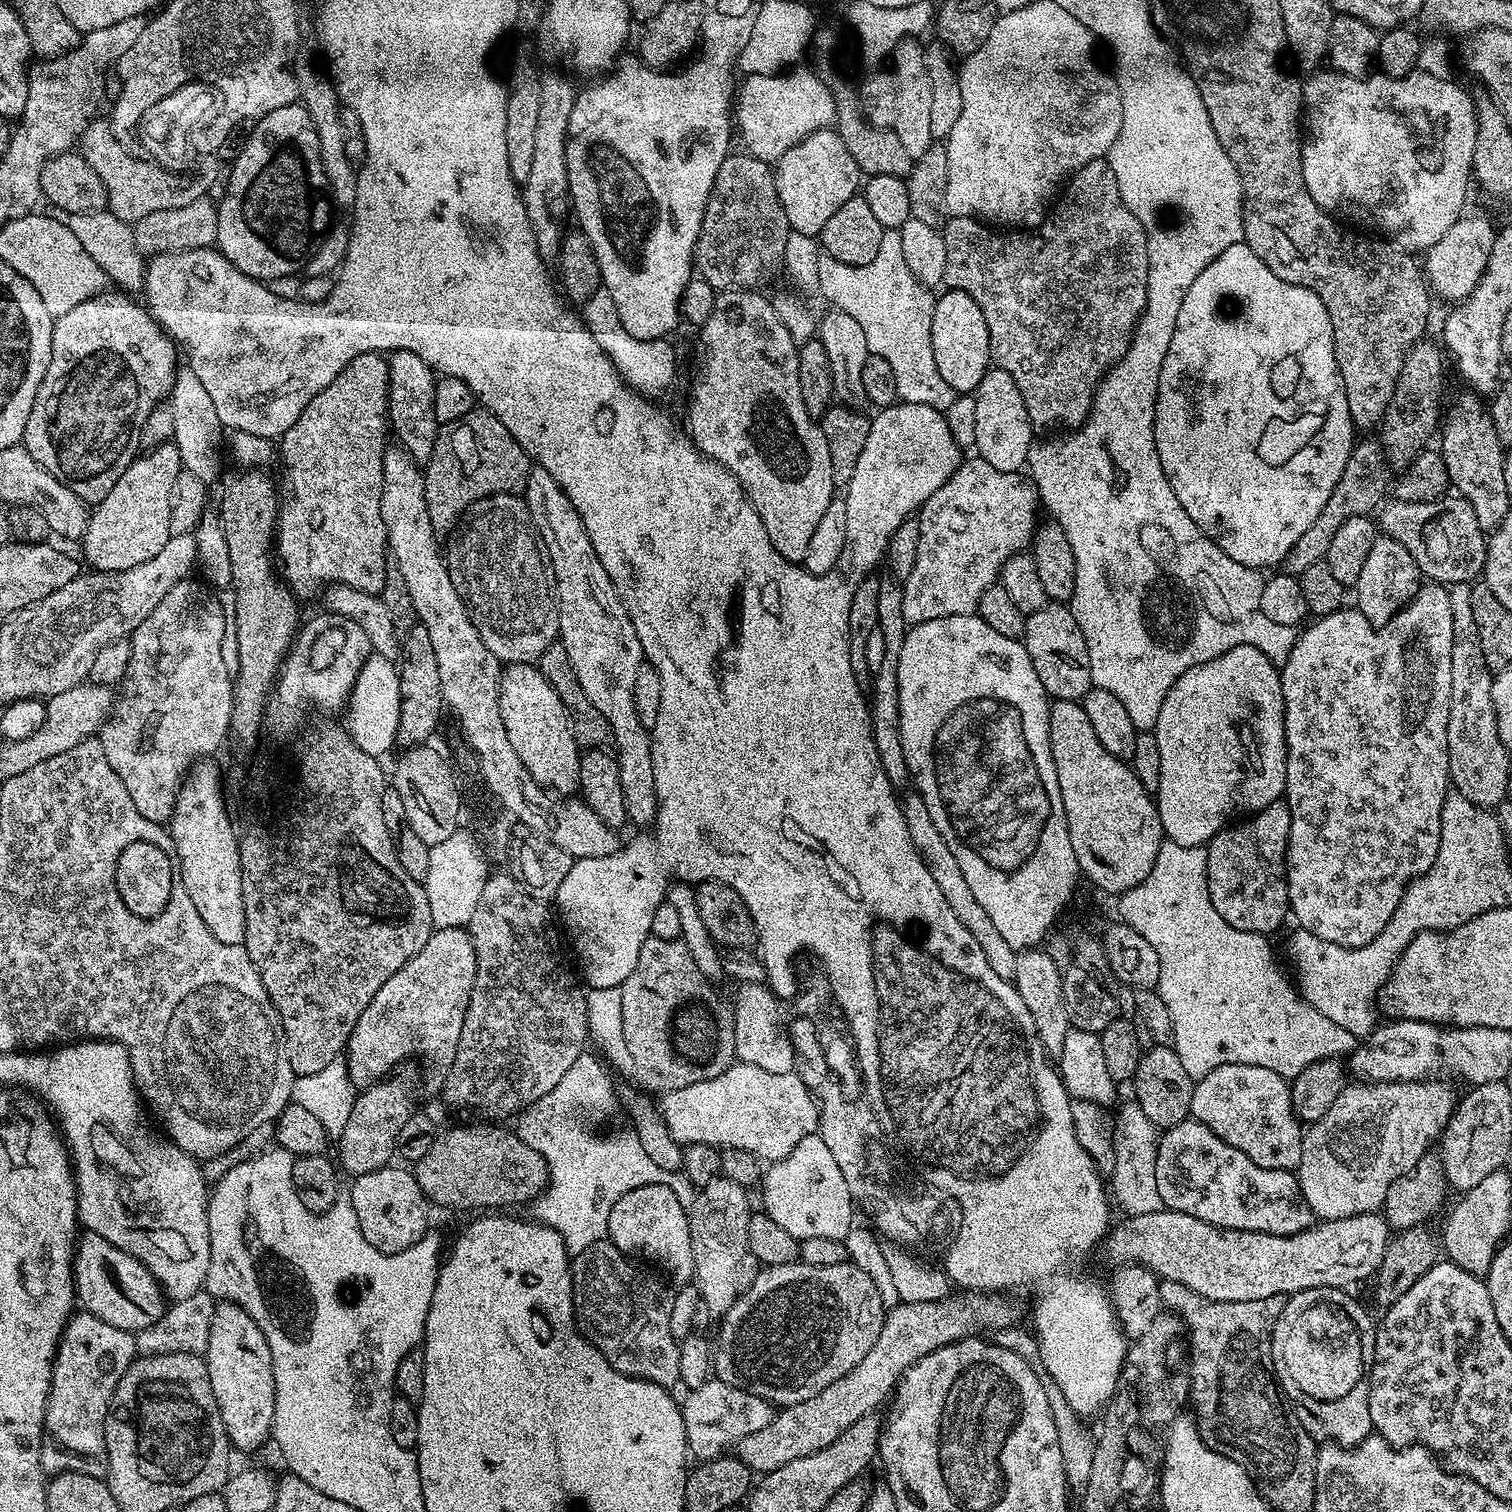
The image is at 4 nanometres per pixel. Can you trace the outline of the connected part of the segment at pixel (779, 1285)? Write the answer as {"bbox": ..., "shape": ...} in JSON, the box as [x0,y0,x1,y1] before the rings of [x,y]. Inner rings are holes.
{"bbox":[711,1262,886,1406],"shape":[[[797,1262],[761,1267],[754,1282],[740,1292],[736,1301],[730,1306],[730,1310],[719,1321],[720,1333],[716,1338],[714,1337],[714,1355],[711,1357],[711,1367],[714,1369],[715,1379],[726,1382],[730,1386],[738,1386],[750,1394],[758,1394],[760,1398],[766,1398],[774,1406],[800,1404],[806,1398],[814,1398],[814,1394],[826,1390],[826,1386],[830,1386],[830,1382],[838,1382],[838,1378],[842,1378],[842,1374],[854,1370],[854,1366],[858,1366],[858,1362],[862,1362],[862,1358],[866,1358],[866,1354],[870,1354],[874,1342],[878,1342],[878,1334],[882,1334],[885,1315],[886,1309],[878,1292],[878,1286],[870,1278],[870,1274],[866,1274],[866,1270],[862,1270],[854,1263],[849,1262],[838,1266],[810,1266]]]}

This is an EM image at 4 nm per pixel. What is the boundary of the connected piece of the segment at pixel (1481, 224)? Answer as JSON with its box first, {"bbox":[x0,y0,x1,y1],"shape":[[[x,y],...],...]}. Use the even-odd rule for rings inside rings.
{"bbox":[1422,215,1497,302],"shape":[[[1461,215],[1458,222],[1454,222],[1454,226],[1450,226],[1450,230],[1446,230],[1446,234],[1442,234],[1442,238],[1438,238],[1438,242],[1434,242],[1434,246],[1430,246],[1426,255],[1422,260],[1422,271],[1430,281],[1431,287],[1436,288],[1442,295],[1446,296],[1451,302],[1459,302],[1464,300],[1474,290],[1474,286],[1479,282],[1480,275],[1486,270],[1486,264],[1490,258],[1490,250],[1494,246],[1494,238],[1497,229],[1492,228],[1492,224],[1484,216],[1468,216]]]}

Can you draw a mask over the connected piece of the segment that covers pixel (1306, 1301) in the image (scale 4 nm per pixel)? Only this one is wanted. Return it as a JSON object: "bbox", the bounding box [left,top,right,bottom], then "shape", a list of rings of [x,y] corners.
{"bbox":[1272,1288,1377,1448],"shape":[[[1343,1288],[1293,1292],[1272,1327],[1272,1371],[1304,1429],[1317,1442],[1355,1448],[1374,1429],[1368,1405],[1368,1382],[1377,1325]]]}

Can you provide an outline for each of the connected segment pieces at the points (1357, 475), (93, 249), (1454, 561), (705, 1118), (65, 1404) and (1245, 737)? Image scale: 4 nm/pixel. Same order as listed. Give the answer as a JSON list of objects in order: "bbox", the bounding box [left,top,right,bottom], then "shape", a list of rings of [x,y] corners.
[{"bbox":[1282,439,1390,578],"shape":[[[1379,439],[1364,440],[1361,444],[1359,441],[1346,462],[1346,470],[1342,470],[1342,478],[1338,478],[1338,486],[1334,486],[1334,494],[1330,494],[1330,502],[1318,514],[1318,518],[1314,518],[1310,530],[1306,530],[1306,534],[1302,534],[1302,538],[1298,538],[1298,542],[1294,542],[1288,551],[1288,556],[1282,563],[1283,571],[1299,578],[1306,566],[1314,566],[1314,562],[1327,557],[1334,533],[1342,526],[1342,522],[1346,522],[1346,518],[1375,513],[1390,492],[1388,472],[1390,473],[1390,465],[1384,454],[1383,443]]]},{"bbox":[56,210,146,294],"shape":[[[58,210],[56,217],[76,235],[78,241],[96,261],[96,264],[104,270],[107,279],[110,279],[113,285],[130,294],[139,293],[143,289],[146,262],[143,253],[137,246],[135,231],[130,230],[130,226],[124,220],[107,210],[94,212]]]},{"bbox":[1378,494,1488,586],"shape":[[[1445,494],[1430,502],[1389,499],[1379,509],[1378,528],[1383,535],[1402,542],[1402,546],[1410,550],[1410,558],[1414,558],[1425,581],[1445,586],[1467,584],[1484,571],[1488,549],[1486,534],[1482,526],[1478,526],[1474,506],[1459,494]]]},{"bbox":[659,1063,820,1162],"shape":[[[735,1063],[718,1078],[706,1082],[694,1082],[694,1086],[682,1086],[682,1090],[670,1090],[659,1097],[660,1116],[666,1122],[672,1137],[681,1146],[686,1144],[711,1144],[734,1147],[752,1152],[760,1162],[786,1158],[802,1138],[813,1135],[820,1127],[820,1109],[812,1091],[804,1085],[803,1075],[795,1071],[786,1074],[770,1074],[762,1066]]]},{"bbox":[40,1310,137,1480],"shape":[[[83,1310],[77,1311],[69,1320],[60,1335],[60,1345],[56,1347],[56,1358],[52,1362],[52,1381],[44,1419],[44,1427],[51,1442],[45,1443],[40,1450],[40,1461],[45,1473],[77,1472],[90,1474],[90,1478],[99,1480],[107,1477],[108,1455],[104,1437],[106,1414],[118,1382],[137,1356],[136,1337],[133,1333],[118,1330],[118,1326],[110,1326],[110,1322],[102,1322],[102,1318]]]},{"bbox":[1154,646,1288,846],"shape":[[[1234,646],[1234,650],[1226,650],[1226,654],[1214,658],[1210,662],[1196,664],[1190,670],[1183,672],[1174,682],[1174,686],[1170,686],[1170,690],[1162,702],[1162,710],[1158,710],[1156,713],[1158,714],[1158,722],[1154,731],[1158,742],[1158,758],[1162,762],[1162,774],[1158,774],[1158,790],[1154,794],[1154,799],[1164,835],[1167,839],[1173,840],[1176,846],[1207,845],[1208,841],[1219,835],[1229,823],[1228,816],[1236,815],[1236,818],[1244,818],[1249,814],[1261,812],[1266,806],[1270,806],[1274,801],[1284,796],[1288,747],[1284,733],[1282,682],[1280,681],[1280,668],[1273,660],[1266,658],[1264,649],[1254,646]]]}]

